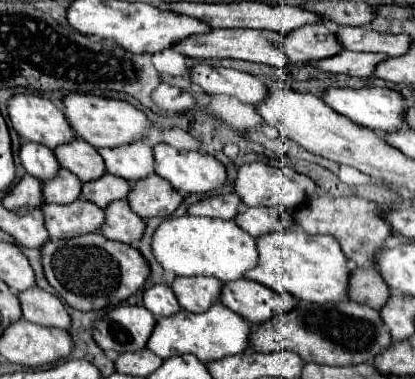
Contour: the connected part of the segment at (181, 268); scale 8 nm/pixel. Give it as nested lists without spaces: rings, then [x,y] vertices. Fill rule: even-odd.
[[[186,215],[164,219],[154,233],[152,251],[166,271],[184,277],[208,275],[220,281],[236,281],[258,265],[256,239],[252,235],[246,235],[246,231],[242,231],[234,221],[210,217]]]

